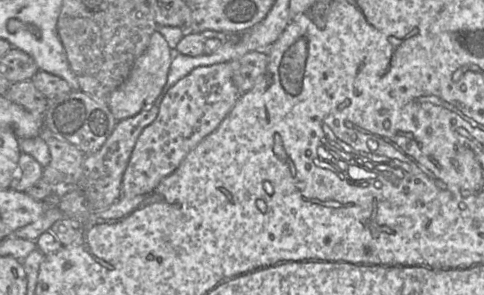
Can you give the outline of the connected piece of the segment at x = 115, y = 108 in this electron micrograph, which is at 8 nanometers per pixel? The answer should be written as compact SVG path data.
M154 31L148 47L134 62L127 80L110 96L108 108L117 121L133 117L152 106L166 84L173 56L174 51L165 38L158 31Z

